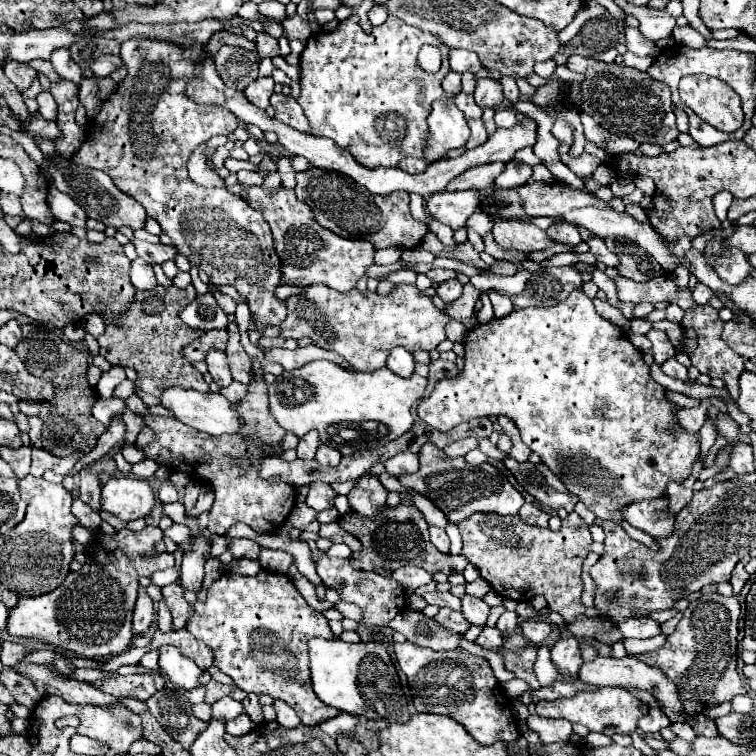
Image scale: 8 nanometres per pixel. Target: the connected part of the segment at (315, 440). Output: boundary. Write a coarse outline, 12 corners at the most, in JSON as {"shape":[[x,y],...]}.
{"shape":[[309,432],[299,438],[297,458],[313,458],[319,434]]}

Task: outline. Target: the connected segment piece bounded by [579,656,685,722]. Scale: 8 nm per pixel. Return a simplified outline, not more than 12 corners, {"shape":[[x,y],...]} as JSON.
{"shape":[[597,656],[579,678],[649,690],[671,722],[683,722],[677,686],[635,656]]}

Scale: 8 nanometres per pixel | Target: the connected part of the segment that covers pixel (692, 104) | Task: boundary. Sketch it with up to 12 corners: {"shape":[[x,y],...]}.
{"shape":[[685,76],[681,100],[717,130],[737,130],[737,92],[711,76]]}

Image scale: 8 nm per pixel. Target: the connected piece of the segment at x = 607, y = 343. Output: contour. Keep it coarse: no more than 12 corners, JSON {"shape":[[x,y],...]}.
{"shape":[[583,290],[465,334],[417,412],[505,414],[601,520],[699,454]]}

